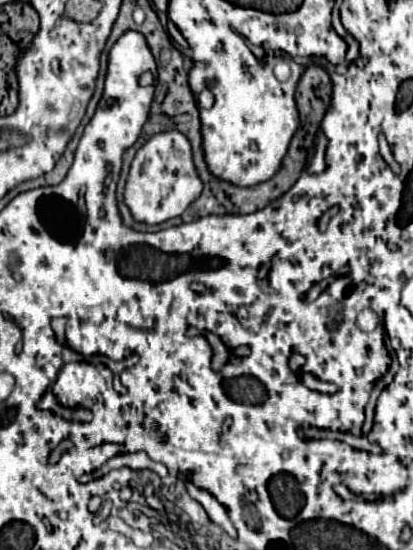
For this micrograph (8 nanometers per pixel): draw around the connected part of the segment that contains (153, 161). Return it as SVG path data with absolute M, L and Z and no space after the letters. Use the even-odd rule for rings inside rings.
M178 130L156 134L136 152L126 184L126 204L132 216L144 224L160 224L180 216L202 194L204 186L192 160L190 140Z

